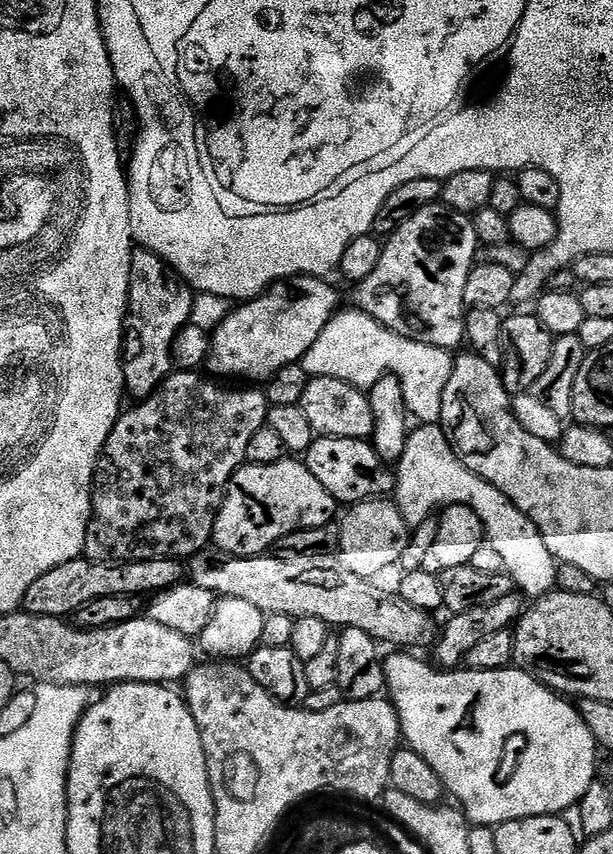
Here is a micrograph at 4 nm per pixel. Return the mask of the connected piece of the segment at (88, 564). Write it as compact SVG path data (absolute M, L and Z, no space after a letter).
M179 559L166 560L130 560L119 563L95 564L93 560L71 560L62 566L54 566L54 570L46 570L30 590L26 590L23 611L39 616L71 617L90 598L109 596L110 594L126 594L143 597L144 592L155 594L165 588L172 588L185 579L186 568Z

